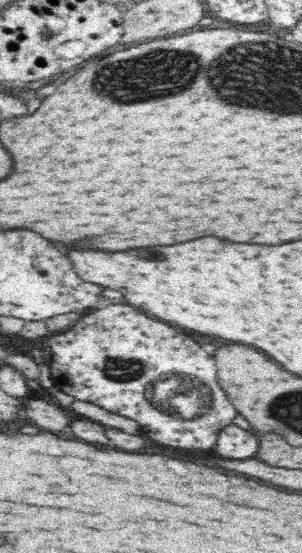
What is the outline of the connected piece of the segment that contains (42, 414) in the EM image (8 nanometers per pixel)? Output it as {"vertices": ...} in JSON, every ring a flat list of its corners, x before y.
{"vertices":[[40,398,26,399,22,407,26,411,26,416,33,419,35,425,41,429,63,431,69,425,70,418,61,409]]}

